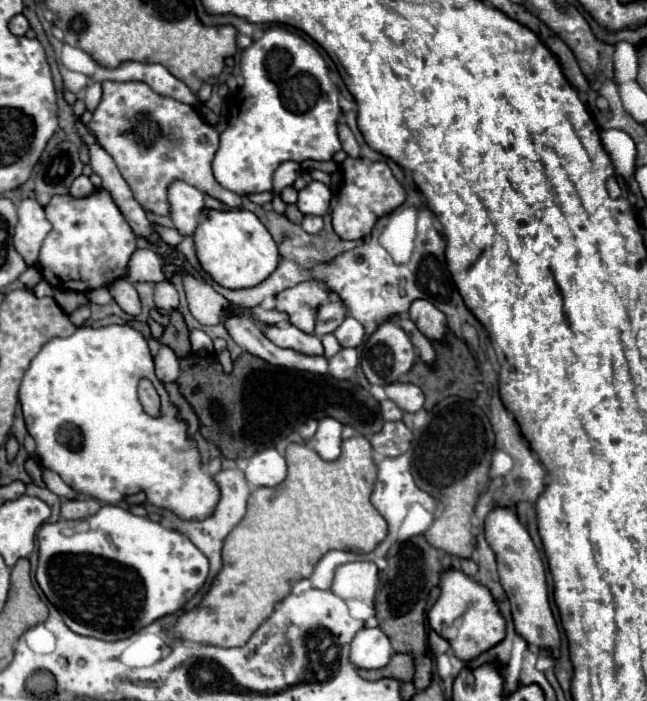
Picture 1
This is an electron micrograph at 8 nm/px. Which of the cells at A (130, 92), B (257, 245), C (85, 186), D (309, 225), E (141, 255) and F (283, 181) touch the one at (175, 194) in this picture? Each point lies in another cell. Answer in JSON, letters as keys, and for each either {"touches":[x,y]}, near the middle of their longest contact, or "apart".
{"A":{"touches":[186,183]},"B":{"touches":[199,221]},"C":"apart","D":"apart","E":"apart","F":"apart"}

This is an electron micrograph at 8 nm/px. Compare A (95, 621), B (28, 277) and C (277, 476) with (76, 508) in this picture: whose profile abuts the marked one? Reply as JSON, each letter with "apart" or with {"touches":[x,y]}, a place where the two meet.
{"A":{"touches":[81,518]},"B":"apart","C":"apart"}

